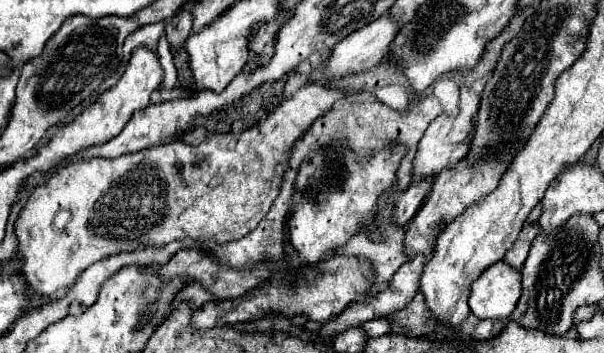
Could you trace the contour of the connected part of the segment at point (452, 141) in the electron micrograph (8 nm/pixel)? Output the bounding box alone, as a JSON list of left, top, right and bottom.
[413,87,481,177]

